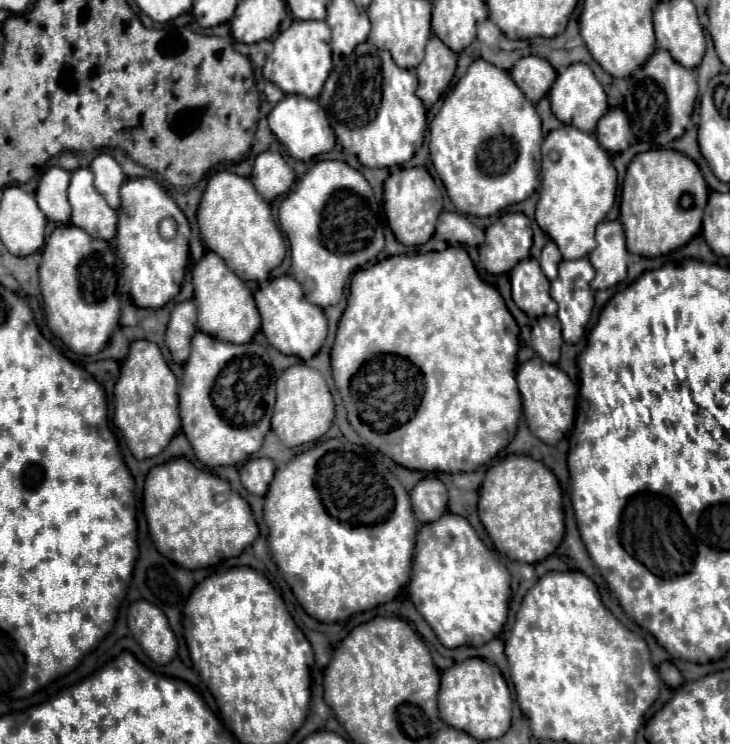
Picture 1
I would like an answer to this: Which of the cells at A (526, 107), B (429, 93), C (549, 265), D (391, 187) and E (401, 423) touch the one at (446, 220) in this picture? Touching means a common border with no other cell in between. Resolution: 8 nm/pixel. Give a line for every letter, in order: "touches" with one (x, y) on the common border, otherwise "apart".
A: touches (464, 214)
B: apart
C: apart
D: touches (436, 222)
E: touches (457, 244)

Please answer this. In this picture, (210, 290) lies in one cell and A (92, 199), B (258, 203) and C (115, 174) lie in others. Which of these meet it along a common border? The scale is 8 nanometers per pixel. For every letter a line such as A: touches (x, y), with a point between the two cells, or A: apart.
A: apart
B: touches (225, 264)
C: apart

